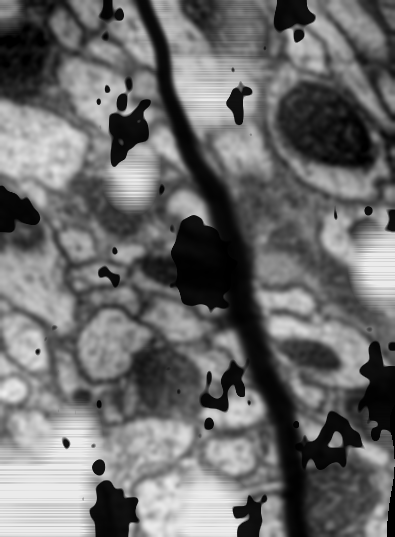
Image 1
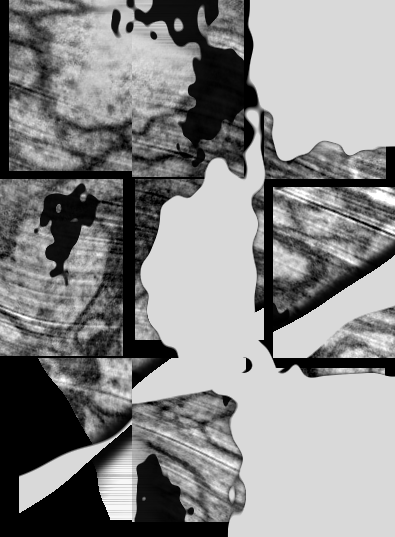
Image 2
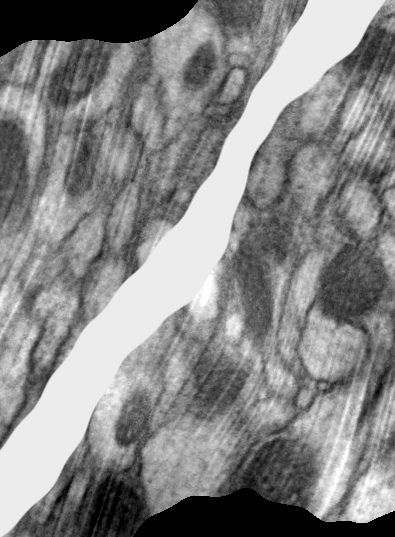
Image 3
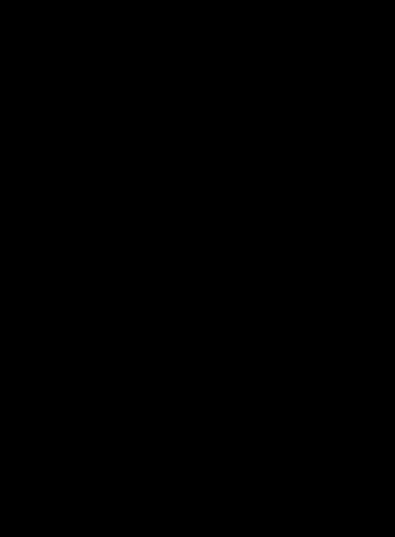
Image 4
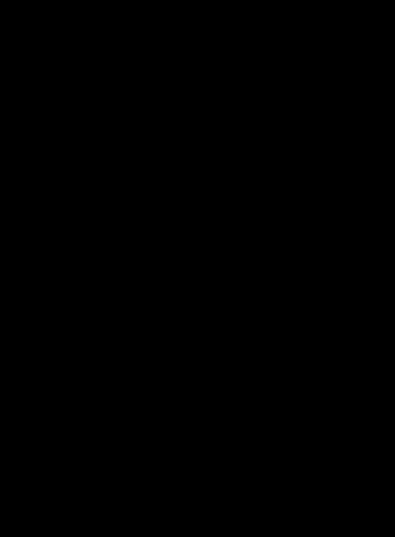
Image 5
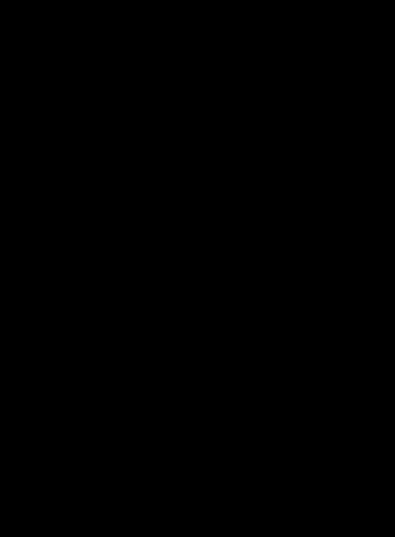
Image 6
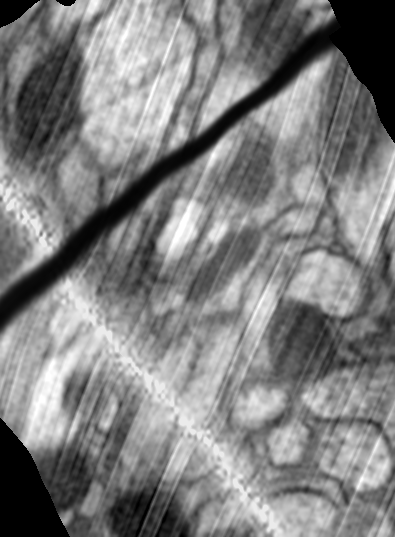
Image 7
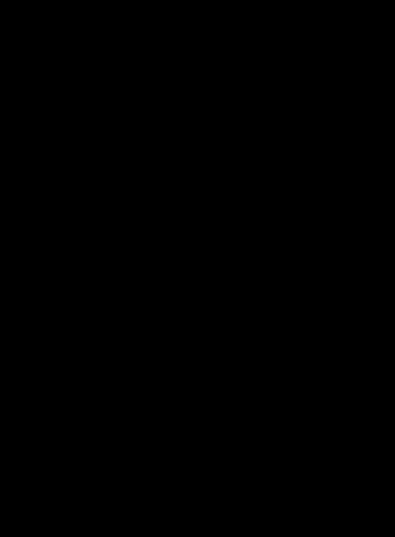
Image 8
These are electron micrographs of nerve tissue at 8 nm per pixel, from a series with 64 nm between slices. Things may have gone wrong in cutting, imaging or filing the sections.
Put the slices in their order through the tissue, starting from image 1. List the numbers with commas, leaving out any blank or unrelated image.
1, 7, 3, 2

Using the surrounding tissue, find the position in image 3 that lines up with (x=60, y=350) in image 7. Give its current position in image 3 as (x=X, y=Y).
(x=155, y=94)

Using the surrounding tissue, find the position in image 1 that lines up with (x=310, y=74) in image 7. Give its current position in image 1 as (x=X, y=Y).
(x=19, y=167)

